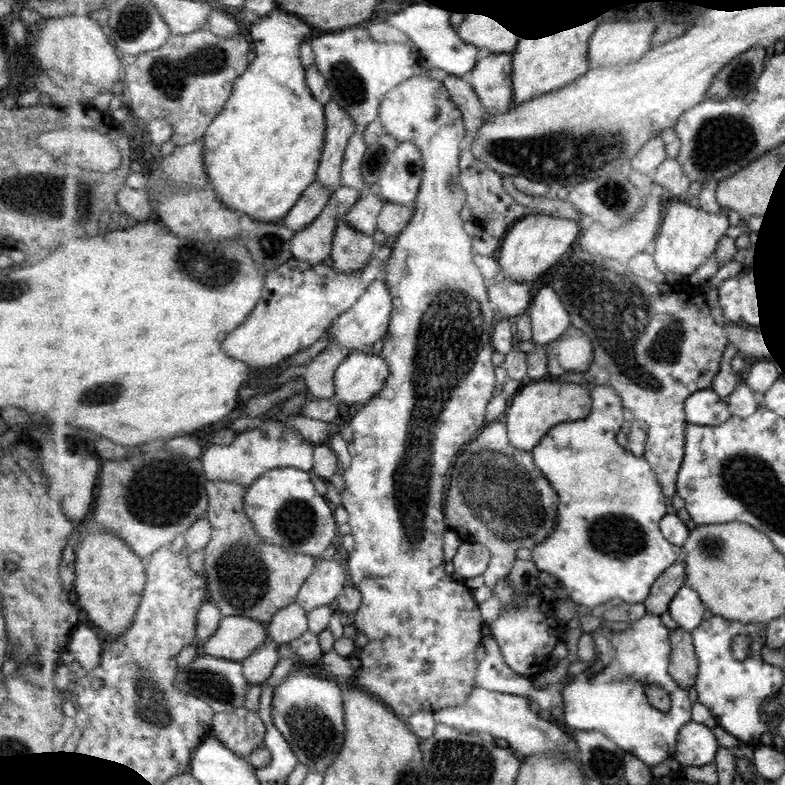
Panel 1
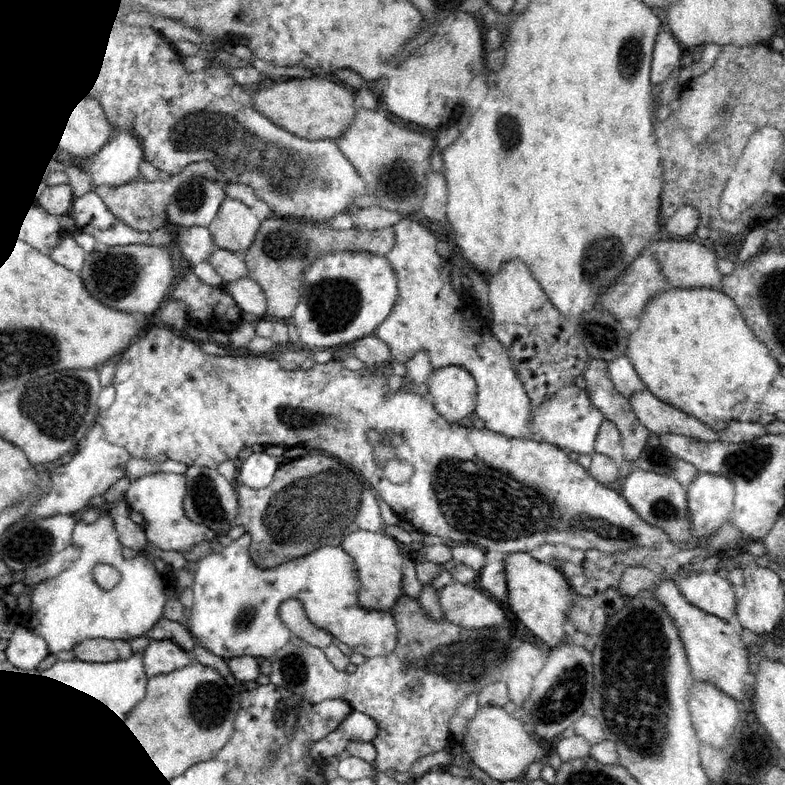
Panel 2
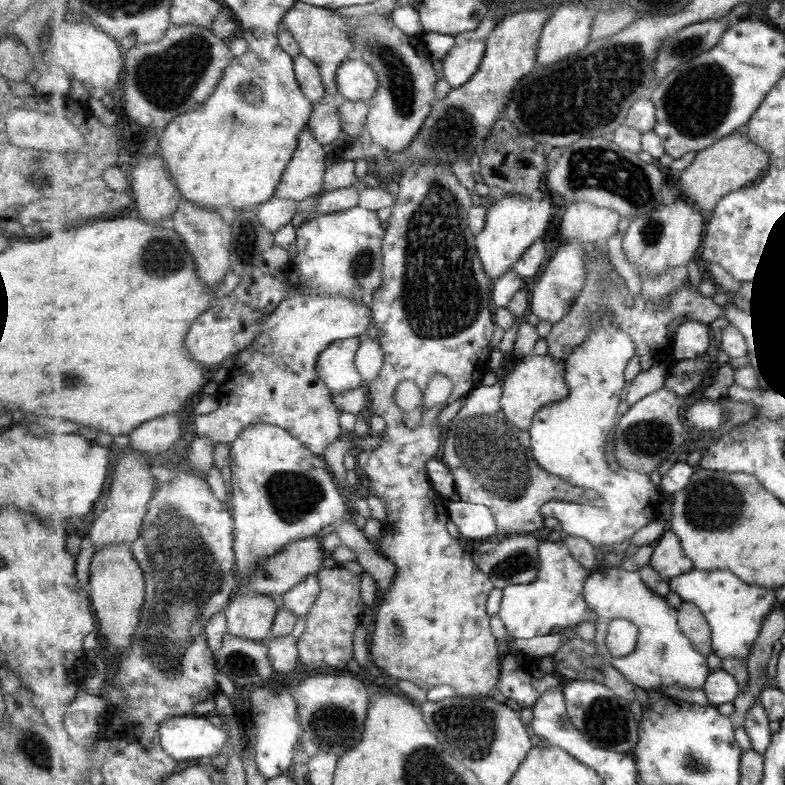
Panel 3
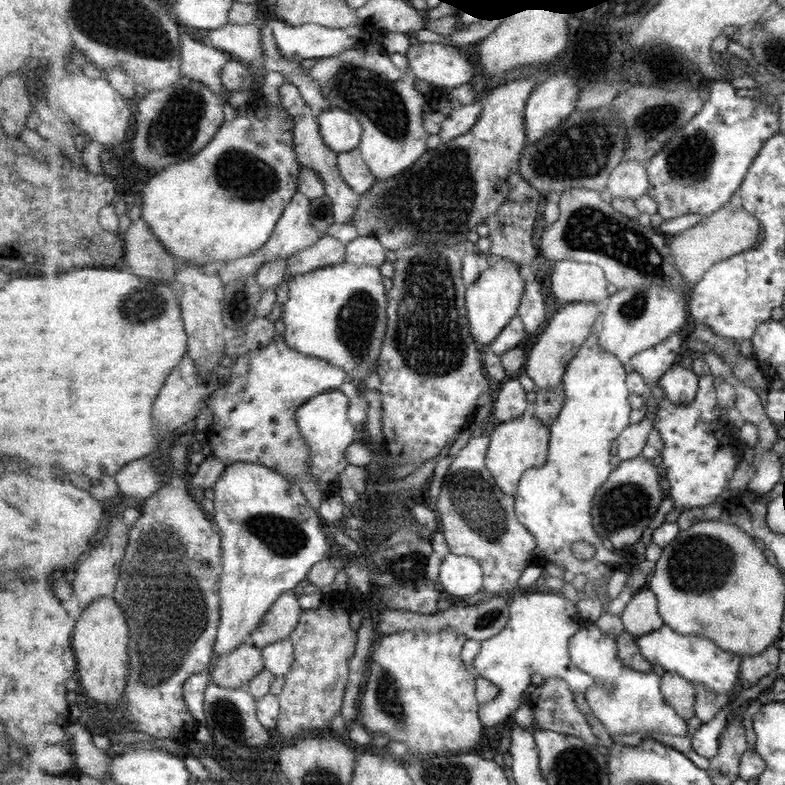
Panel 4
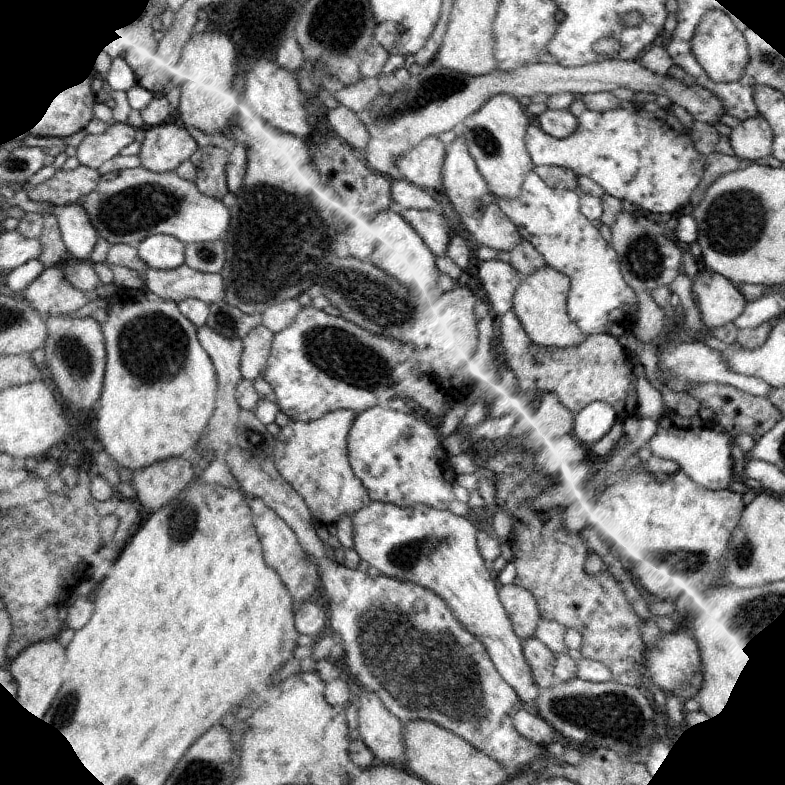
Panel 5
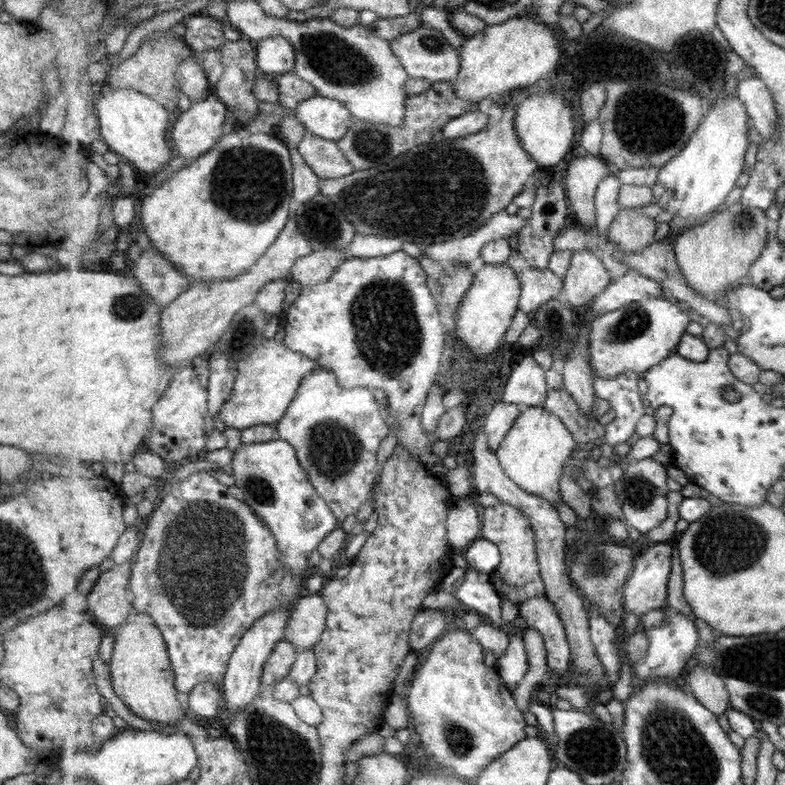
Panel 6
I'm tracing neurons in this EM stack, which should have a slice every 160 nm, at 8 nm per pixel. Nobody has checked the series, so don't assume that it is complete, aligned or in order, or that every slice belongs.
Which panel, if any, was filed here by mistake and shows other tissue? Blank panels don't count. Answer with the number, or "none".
none

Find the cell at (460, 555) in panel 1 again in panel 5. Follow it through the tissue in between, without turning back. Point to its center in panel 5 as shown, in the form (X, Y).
(595, 422)

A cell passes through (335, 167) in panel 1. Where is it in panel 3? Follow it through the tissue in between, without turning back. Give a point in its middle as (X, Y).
(306, 176)

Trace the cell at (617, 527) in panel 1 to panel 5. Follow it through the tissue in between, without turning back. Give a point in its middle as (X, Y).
(601, 299)

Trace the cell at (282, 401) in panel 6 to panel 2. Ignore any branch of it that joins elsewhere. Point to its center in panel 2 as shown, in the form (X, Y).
(424, 319)

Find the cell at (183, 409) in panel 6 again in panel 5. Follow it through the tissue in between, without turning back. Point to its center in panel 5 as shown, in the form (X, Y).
(282, 550)

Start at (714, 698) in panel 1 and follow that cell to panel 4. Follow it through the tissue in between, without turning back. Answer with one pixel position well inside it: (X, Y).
(698, 658)

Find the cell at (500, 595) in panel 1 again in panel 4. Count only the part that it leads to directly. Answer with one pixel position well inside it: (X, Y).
(538, 640)

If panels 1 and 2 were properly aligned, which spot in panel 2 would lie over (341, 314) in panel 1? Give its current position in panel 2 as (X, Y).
(527, 401)

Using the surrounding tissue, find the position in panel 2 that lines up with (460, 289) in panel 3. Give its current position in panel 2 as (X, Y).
(484, 520)

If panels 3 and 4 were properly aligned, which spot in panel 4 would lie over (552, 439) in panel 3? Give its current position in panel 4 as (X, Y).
(539, 492)

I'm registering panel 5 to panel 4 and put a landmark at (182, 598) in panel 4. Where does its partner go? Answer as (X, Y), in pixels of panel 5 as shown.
(440, 659)

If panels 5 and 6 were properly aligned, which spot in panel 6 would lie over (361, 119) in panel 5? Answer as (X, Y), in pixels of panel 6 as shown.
(593, 192)

